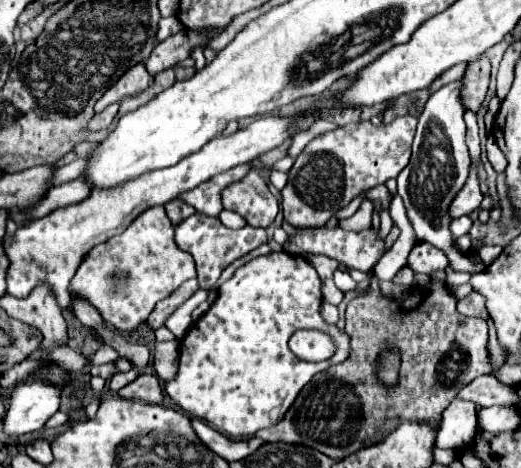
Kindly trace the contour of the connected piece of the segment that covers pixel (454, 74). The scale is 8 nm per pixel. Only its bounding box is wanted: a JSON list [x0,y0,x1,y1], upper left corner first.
[430,64,466,94]

